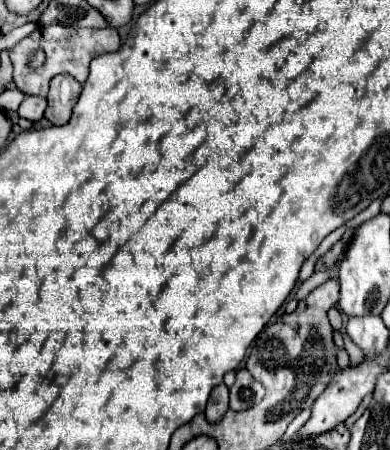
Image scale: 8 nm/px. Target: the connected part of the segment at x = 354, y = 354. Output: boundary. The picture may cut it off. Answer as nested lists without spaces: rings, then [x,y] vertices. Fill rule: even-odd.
[[[345,334],[344,337],[344,346],[345,349],[349,355],[349,359],[350,359],[350,365],[355,367],[355,365],[359,365],[359,363],[361,363],[361,361],[363,361],[363,353],[360,350],[360,348],[355,345],[352,340],[350,339],[350,337]]]

